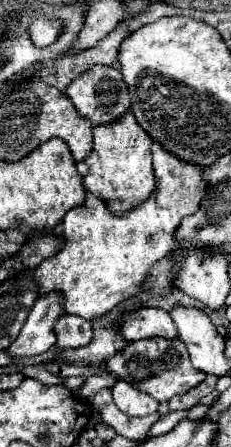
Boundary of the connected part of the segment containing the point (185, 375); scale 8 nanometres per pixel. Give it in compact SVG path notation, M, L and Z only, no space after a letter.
M145 339L145 341L131 341L129 347L117 351L109 363L105 363L109 373L125 379L133 387L149 393L157 401L169 401L173 395L187 393L195 385L205 379L203 371L193 369L189 361L187 347L179 339Z

